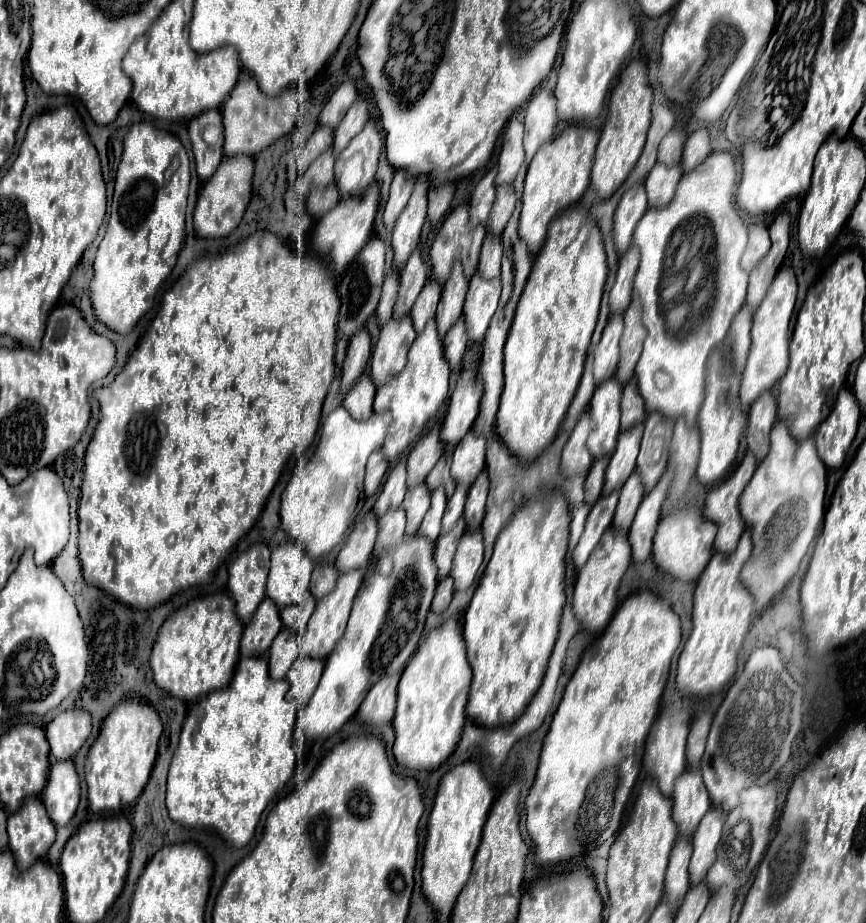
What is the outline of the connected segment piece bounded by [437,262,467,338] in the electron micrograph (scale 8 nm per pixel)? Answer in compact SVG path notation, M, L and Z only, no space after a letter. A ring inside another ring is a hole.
M457 262L455 268L453 268L451 278L443 286L441 302L439 302L439 308L437 308L439 338L445 338L447 330L461 318L465 290L467 290L467 278L463 276L463 266Z

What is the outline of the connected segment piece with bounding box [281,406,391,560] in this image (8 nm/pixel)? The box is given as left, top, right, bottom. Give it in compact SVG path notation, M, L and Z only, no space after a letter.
M343 406L335 408L323 422L315 454L303 470L295 472L281 496L281 526L309 558L317 560L343 542L363 492L367 458L383 446L389 424L391 414L373 414L373 418L361 422L353 420Z

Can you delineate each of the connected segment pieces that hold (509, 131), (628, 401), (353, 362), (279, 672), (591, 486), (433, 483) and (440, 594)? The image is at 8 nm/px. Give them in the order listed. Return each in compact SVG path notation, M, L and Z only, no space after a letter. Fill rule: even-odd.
M511 118L503 132L503 144L499 154L499 172L497 186L511 184L525 160L523 154L523 124L517 118Z
M635 378L629 380L623 386L623 398L621 398L621 430L629 430L635 424L641 424L645 420L645 402L637 390Z
M361 330L361 334L355 334L349 342L347 348L347 358L343 364L343 380L341 380L341 392L345 394L355 382L357 378L363 374L367 362L371 356L371 340L369 340L369 332Z
M281 630L273 640L269 650L269 676L273 680L281 680L287 676L293 660L297 658L297 634L293 630Z
M599 458L593 462L587 480L585 480L585 502L589 506L593 506L597 502L597 498L601 496L601 488L603 488L603 476L605 476L605 466L609 464L609 458Z
M449 446L449 448L445 448L445 452L443 452L443 456L439 458L437 466L431 470L429 478L425 480L425 484L427 484L427 488L429 488L431 492L433 492L435 488L443 486L443 488L447 490L447 494L451 496L451 490L455 488L455 482L453 482L453 478L451 478L451 472L449 472L451 454L453 454L453 448L451 448L451 446Z
M445 578L445 580L441 580L439 586L437 586L437 594L435 594L435 598L433 598L431 612L437 612L437 614L445 612L447 606L451 604L453 592L455 592L455 590L453 590L453 578Z

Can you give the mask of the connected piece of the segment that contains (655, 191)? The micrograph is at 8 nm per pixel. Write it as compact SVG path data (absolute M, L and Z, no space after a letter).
M655 164L645 180L645 190L649 194L649 206L651 208L667 206L675 194L675 188L681 176L683 176L683 170L679 164L675 166Z

